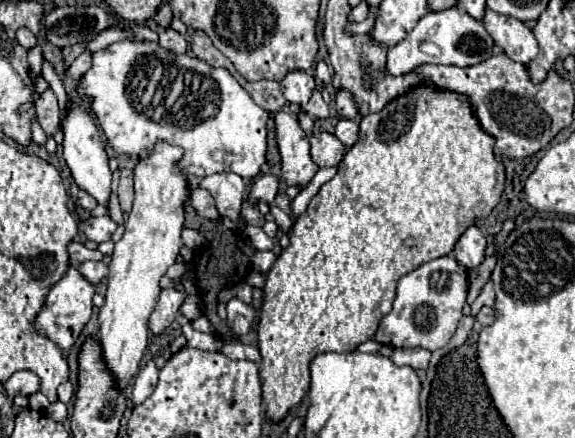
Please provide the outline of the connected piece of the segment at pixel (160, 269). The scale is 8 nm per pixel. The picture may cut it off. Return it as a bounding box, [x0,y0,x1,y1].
[98,142,188,390]

